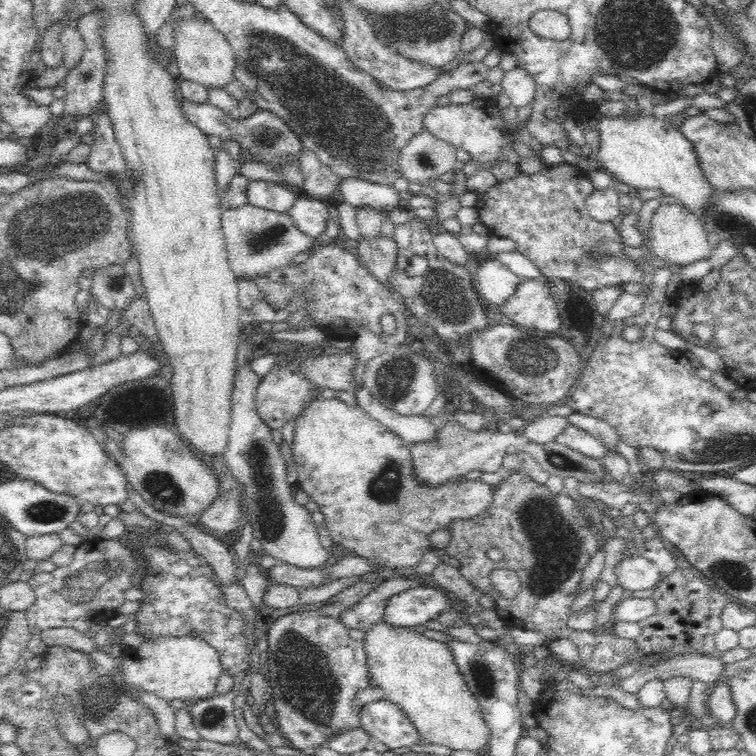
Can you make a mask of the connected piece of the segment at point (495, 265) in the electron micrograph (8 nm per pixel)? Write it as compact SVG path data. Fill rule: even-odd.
M496 258L486 259L475 267L472 272L476 292L494 306L504 304L520 284L520 278Z

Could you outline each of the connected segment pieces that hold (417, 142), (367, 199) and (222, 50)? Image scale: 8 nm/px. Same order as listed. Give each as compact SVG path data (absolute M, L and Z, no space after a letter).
M423 128L401 148L397 165L409 183L424 184L428 190L428 182L453 172L456 161L456 149Z
M343 178L339 184L342 200L352 207L370 207L387 214L396 208L406 208L398 191L391 185L373 183L364 178Z
M173 15L168 19L174 19L174 56L178 63L178 72L181 80L196 82L206 88L222 88L234 82L234 69L237 61L235 54L226 40L226 37L217 30L211 21L198 19L197 16L186 17L177 21Z

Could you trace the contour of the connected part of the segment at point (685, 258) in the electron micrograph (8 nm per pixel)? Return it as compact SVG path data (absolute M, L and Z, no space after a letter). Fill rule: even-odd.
M680 202L664 204L658 207L656 213L652 216L648 244L650 244L655 258L662 258L669 263L685 267L710 256L713 249L708 243L707 234L708 232L700 223L699 218Z

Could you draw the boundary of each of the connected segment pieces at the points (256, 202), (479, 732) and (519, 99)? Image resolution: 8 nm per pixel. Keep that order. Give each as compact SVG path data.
M252 180L247 186L247 199L252 206L288 214L298 195L279 183Z
M384 621L364 630L364 636L363 649L372 684L382 689L383 700L391 701L404 711L421 740L452 750L486 751L490 729L454 664L447 643L428 639L406 626L390 626Z
M518 66L504 74L500 85L514 108L522 108L535 98L535 81L526 70Z

